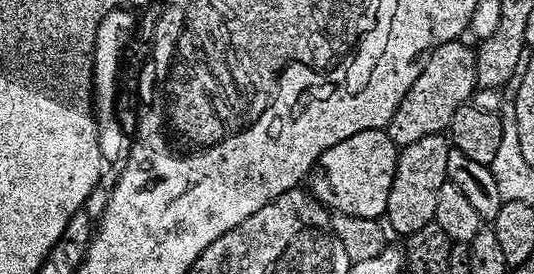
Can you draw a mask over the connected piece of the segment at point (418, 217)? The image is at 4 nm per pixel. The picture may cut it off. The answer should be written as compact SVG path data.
M441 134L419 138L419 142L406 144L398 151L395 178L391 182L391 194L387 194L387 210L384 215L391 218L401 238L415 234L434 221L435 205L439 199L439 189L446 180L447 154L450 151L450 141Z

